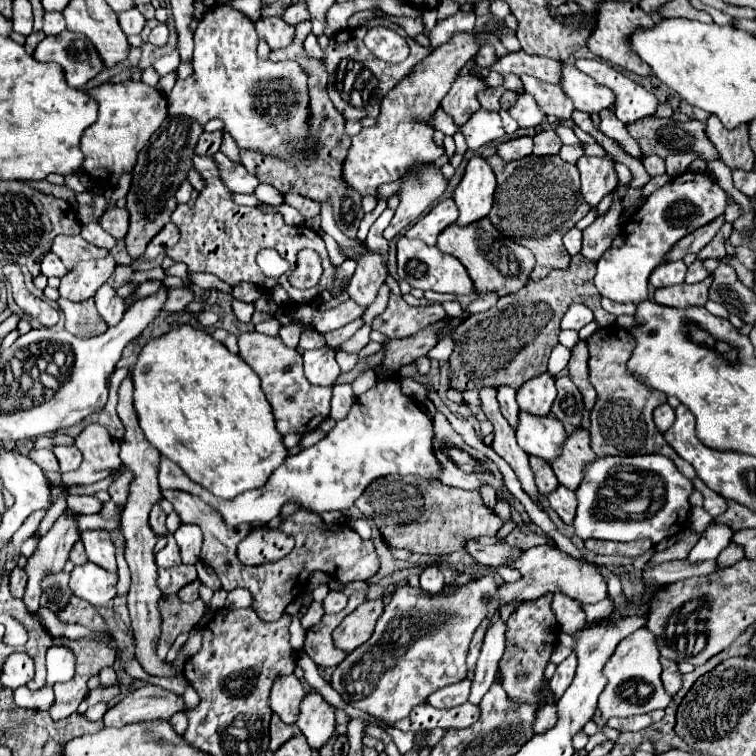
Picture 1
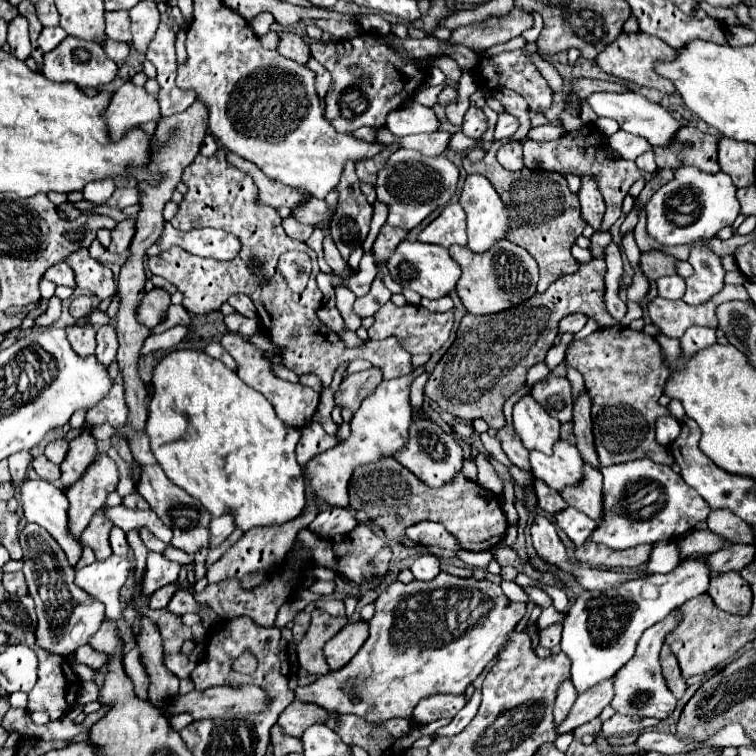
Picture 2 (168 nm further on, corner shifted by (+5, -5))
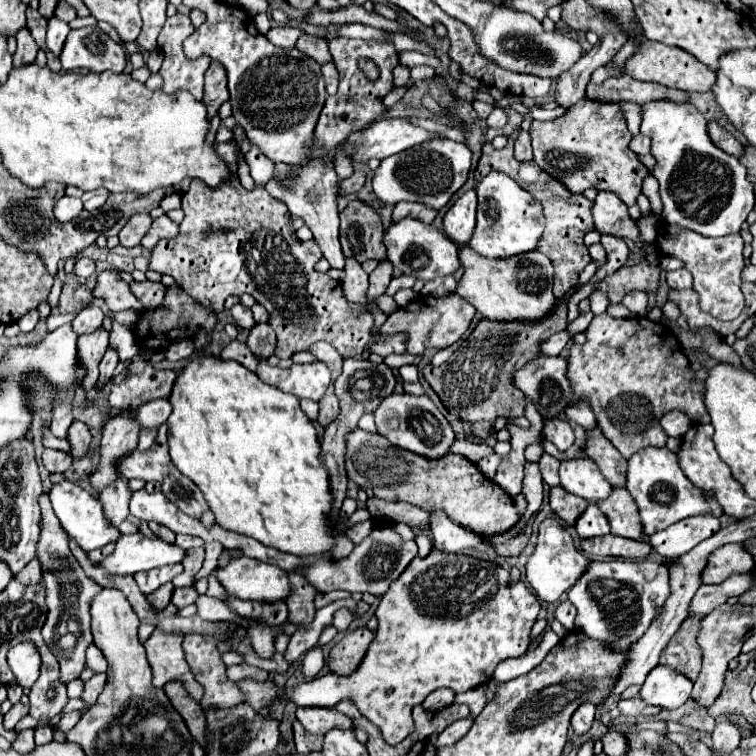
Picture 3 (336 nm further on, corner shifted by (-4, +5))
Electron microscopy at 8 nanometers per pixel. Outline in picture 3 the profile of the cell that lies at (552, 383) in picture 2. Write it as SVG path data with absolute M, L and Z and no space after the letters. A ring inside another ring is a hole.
M534 357L514 371L514 385L536 405L544 419L562 413L570 399L570 383L566 379L566 359Z

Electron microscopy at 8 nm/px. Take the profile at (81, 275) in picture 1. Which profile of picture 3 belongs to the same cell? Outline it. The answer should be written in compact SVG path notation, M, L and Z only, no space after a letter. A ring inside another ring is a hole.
M84 305L74 323L72 323L72 329L74 333L78 335L86 335L86 333L92 333L92 331L98 331L102 327L102 321L104 321L104 313L100 311L100 307L88 307Z

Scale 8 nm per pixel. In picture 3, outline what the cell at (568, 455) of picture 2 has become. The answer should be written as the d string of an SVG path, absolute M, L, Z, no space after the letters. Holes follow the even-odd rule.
M570 459L560 463L560 481L568 493L584 497L588 503L604 501L610 497L612 485L602 477L598 465L592 459Z

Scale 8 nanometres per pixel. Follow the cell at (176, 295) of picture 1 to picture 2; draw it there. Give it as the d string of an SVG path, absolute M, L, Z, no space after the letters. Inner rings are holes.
M153 289L145 293L141 307L137 311L137 319L147 327L155 327L161 323L161 317L167 313L169 307L171 307L171 295L165 289Z

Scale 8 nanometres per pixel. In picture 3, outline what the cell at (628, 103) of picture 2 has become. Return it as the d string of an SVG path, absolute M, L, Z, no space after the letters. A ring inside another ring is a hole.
M652 101L646 103L640 131L652 139L656 167L652 175L660 183L664 203L662 221L676 223L706 237L738 233L754 209L754 185L746 179L746 167L722 149L712 145L706 131L706 117L690 103Z

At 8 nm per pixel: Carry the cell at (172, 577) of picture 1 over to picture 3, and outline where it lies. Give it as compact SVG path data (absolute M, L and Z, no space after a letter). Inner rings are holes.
M166 583L166 585L162 585L160 589L156 589L154 593L150 593L146 599L150 599L150 605L152 605L156 611L162 611L162 609L166 609L166 605L170 603L172 591L174 591L174 585L172 585L172 583Z

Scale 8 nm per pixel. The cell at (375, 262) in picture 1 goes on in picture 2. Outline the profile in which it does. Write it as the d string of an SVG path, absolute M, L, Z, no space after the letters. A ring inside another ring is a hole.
M383 225L375 243L373 243L373 257L375 257L375 263L377 265L383 265L387 263L387 259L393 255L395 247L405 239L407 231L405 229L399 229L399 227L391 227L391 225Z

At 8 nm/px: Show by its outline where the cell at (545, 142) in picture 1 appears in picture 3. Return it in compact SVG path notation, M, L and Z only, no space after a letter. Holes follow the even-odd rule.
M582 99L562 117L552 121L532 121L530 135L536 165L556 181L560 179L566 189L576 189L576 173L588 173L588 181L594 189L608 189L624 203L636 203L648 169L628 149L632 133L626 127L626 119L618 103Z

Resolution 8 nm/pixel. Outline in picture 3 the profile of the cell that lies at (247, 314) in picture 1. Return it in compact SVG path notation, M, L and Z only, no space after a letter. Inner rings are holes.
M240 303L234 305L234 307L230 309L230 313L232 313L236 325L240 325L242 329L252 329L252 327L256 325L256 321L254 321L254 317L252 317L252 311L250 311L248 307L240 305Z

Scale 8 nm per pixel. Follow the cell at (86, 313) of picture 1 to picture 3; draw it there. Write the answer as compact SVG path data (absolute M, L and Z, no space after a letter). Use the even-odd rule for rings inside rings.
M98 329L90 335L78 337L78 363L86 369L86 377L82 379L82 389L92 391L98 381L98 363L102 361L108 349L108 331Z

